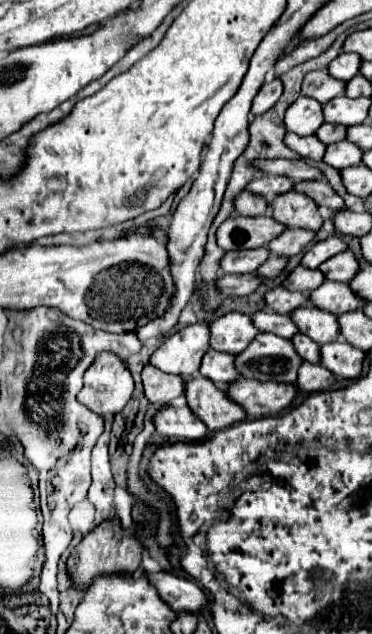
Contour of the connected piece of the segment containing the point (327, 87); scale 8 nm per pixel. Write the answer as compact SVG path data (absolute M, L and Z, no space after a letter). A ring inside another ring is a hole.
M326 70L308 72L302 82L302 94L310 96L322 104L330 102L332 98L336 98L344 92L346 92L346 82L332 78Z

